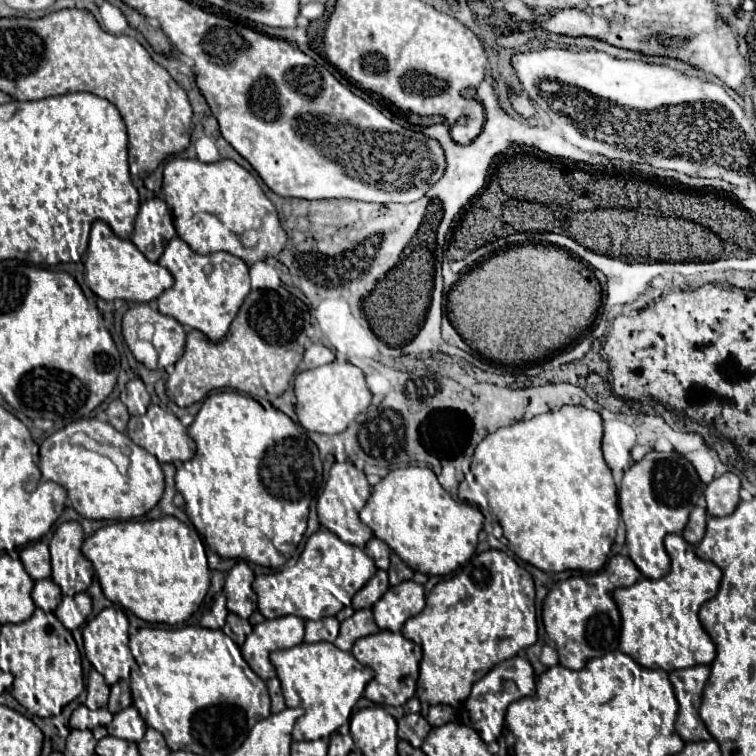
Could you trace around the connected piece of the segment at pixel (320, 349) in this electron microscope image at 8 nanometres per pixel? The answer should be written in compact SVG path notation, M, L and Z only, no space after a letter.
M309 344L305 350L305 356L303 356L303 362L307 368L317 368L317 366L329 364L333 360L335 360L335 354L323 344Z

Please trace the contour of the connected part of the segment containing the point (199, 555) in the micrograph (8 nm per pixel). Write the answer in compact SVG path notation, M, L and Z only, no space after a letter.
M175 516L103 526L83 542L81 552L95 566L103 594L147 622L169 626L185 622L209 590L211 576L205 546L199 534L193 530L189 536L189 526Z

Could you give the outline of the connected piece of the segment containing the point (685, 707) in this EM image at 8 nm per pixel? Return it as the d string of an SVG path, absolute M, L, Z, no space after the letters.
M691 666L669 674L675 690L675 698L679 702L675 730L683 738L683 742L711 740L711 734L707 732L707 728L703 726L703 720L699 718L701 694L709 678L709 672L711 672L709 666Z

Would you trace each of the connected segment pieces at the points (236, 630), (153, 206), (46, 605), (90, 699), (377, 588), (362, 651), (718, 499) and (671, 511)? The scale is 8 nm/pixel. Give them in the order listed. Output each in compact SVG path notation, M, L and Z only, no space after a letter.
M229 613L225 626L222 629L237 645L242 646L246 637L252 632L253 627L248 620Z
M161 198L145 200L139 208L131 242L135 242L135 246L143 250L143 254L151 262L157 262L173 236L175 236L173 218L165 200Z
M45 578L45 580L37 580L35 582L33 592L31 592L31 598L33 598L33 602L35 602L37 608L47 610L47 612L53 612L59 606L63 594L61 594L59 586L55 586L53 580Z
M91 670L87 678L87 702L85 702L87 708L89 710L103 708L107 706L107 700L109 700L109 686L105 684L103 676L97 670Z
M377 570L377 574L353 596L353 608L361 610L361 608L371 608L389 588L387 582L387 572L385 570Z
M381 630L377 634L373 634L373 636L359 638L353 644L351 654L363 666L369 666L375 674L371 682L367 684L367 688L365 688L365 698L369 698L371 702L375 702L379 706L389 706L389 704L395 702L395 696L397 696L397 704L403 706L415 694L415 686L417 686L417 678L419 678L419 664L422 658L422 649L415 642L407 640L403 634Z
M725 472L705 488L705 500L707 500L707 514L709 516L727 516L731 514L739 504L739 488L741 482L733 472Z
M651 450L623 474L619 486L619 510L625 524L625 544L629 558L647 578L663 578L669 572L669 556L663 538L667 534L683 532L689 512L695 508L701 494L703 484L693 464L679 452L663 454Z

